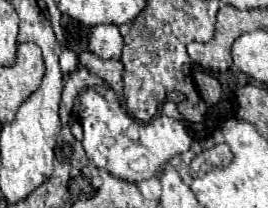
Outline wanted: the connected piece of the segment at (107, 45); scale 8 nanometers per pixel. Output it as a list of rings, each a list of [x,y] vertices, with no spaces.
[[[99,24],[91,30],[88,50],[103,60],[119,58],[123,50],[123,36],[113,24]]]

